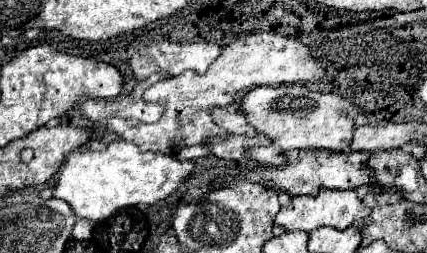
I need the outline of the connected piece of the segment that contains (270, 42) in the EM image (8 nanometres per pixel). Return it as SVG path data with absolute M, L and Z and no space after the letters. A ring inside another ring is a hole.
M249 34L225 46L221 50L221 56L215 58L203 74L199 74L197 70L187 70L175 78L161 80L147 88L143 100L163 102L165 106L165 112L157 122L143 124L137 120L109 118L107 128L119 138L137 144L143 150L177 154L185 146L185 142L187 146L193 146L201 144L205 138L227 136L227 132L223 132L215 122L211 122L211 106L229 106L237 102L247 90L257 86L275 86L297 80L319 80L321 76L325 76L325 72L327 68L311 56L309 46L281 34Z

